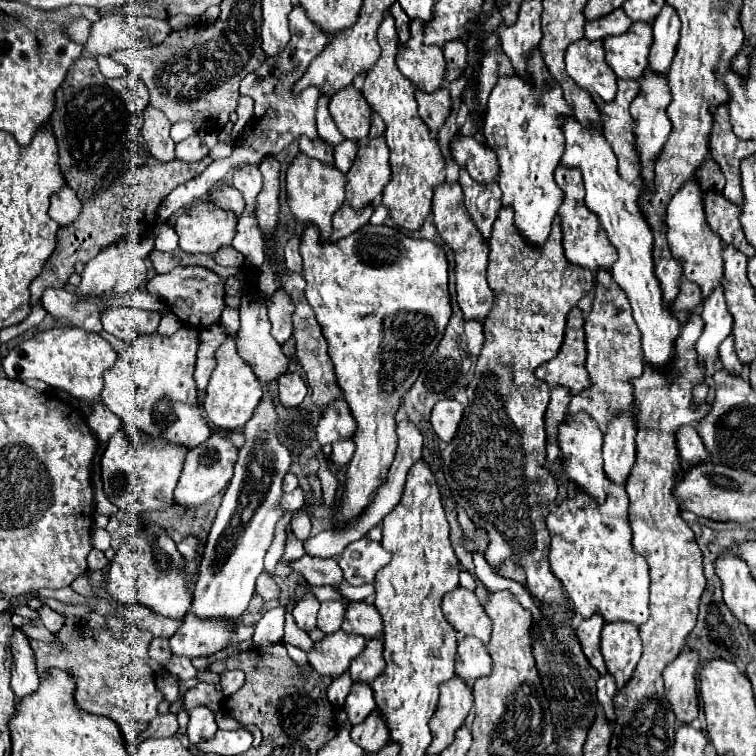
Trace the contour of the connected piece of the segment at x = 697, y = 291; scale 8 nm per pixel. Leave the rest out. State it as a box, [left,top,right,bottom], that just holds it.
[671,282,703,312]

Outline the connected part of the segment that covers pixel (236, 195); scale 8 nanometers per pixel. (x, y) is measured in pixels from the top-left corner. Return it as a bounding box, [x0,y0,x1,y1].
[211,186,245,218]

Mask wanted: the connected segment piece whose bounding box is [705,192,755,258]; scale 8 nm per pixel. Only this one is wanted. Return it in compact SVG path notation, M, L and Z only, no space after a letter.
M707 192L705 194L705 214L707 222L713 232L717 232L725 244L733 244L737 250L741 250L747 258L755 254L755 250L745 242L743 228L739 222L741 208L725 200L725 196L717 192Z

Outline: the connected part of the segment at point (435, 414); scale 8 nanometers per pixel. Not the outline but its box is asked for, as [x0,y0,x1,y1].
[431,400,465,442]

